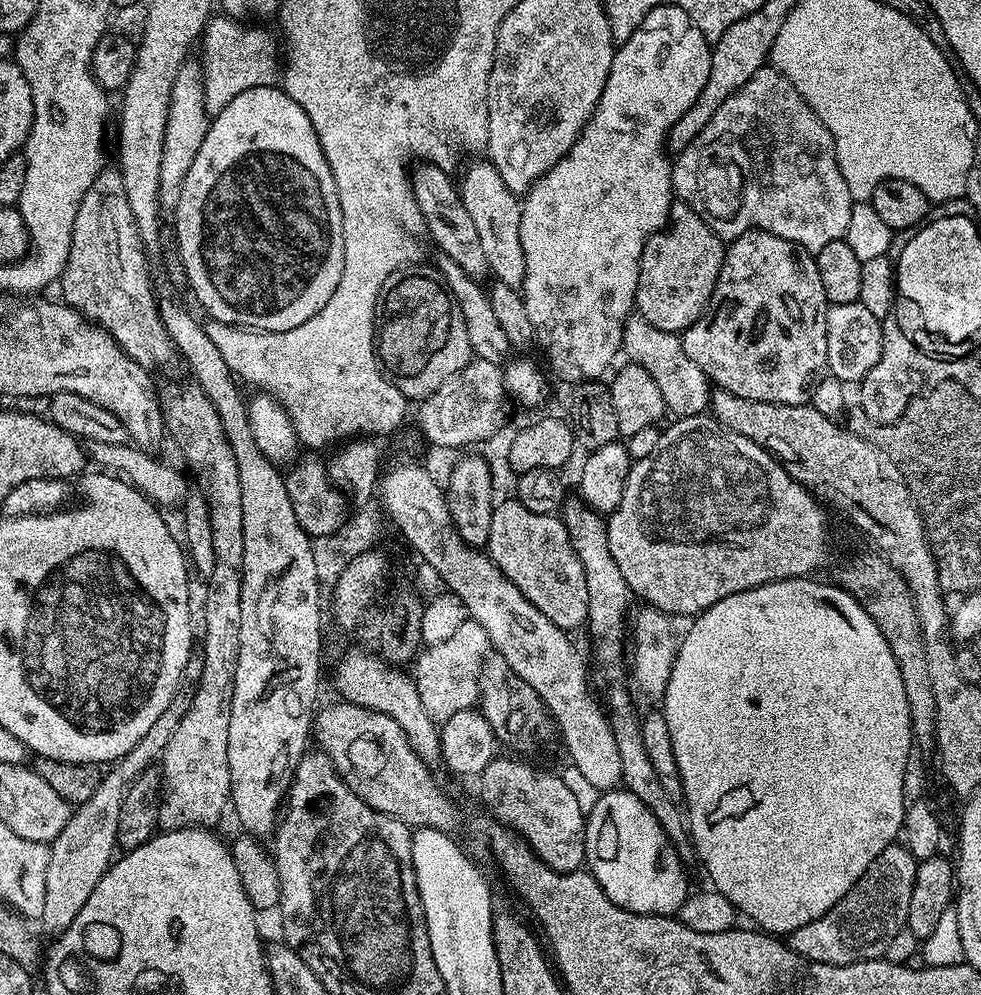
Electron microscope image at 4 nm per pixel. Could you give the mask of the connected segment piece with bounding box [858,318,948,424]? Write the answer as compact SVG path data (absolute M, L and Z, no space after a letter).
M895 318L883 321L884 341L882 354L878 362L859 381L860 400L858 406L870 418L879 424L893 424L906 410L906 406L916 396L916 388L920 388L920 380L940 380L944 372L948 372L948 364L932 364L932 355L923 352L910 338L906 336Z

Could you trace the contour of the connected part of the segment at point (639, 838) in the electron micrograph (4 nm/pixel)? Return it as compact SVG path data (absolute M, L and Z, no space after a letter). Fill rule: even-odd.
M613 790L600 795L597 805L594 810L586 816L584 822L584 859L586 861L587 871L591 872L592 876L598 882L598 886L602 886L602 890L611 900L618 906L622 906L631 912L640 912L643 916L666 916L674 914L679 911L679 908L690 895L690 887L688 888L688 880L684 877L684 868L686 868L685 861L680 859L680 855L676 852L676 848L670 842L668 835L662 830L662 826L652 814L650 810L646 810L646 806L642 806L642 802L633 792L627 790Z

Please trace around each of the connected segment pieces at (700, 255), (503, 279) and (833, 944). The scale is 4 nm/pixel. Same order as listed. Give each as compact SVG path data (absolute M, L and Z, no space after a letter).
M684 202L673 203L668 223L652 235L642 250L635 311L643 320L650 322L650 326L658 326L658 330L683 333L684 329L689 328L708 307L708 299L712 297L724 261L725 247L725 241L716 236L714 230L710 230L710 226L706 226L706 222L691 206Z
M490 162L472 165L460 182L458 191L460 203L466 206L466 214L474 218L474 227L478 230L478 239L486 253L488 271L497 281L517 290L523 289L527 277L526 254L522 250L520 237L521 201L515 193L509 191L502 182L498 170Z
M897 842L882 850L882 854L878 854L878 858L870 862L866 874L862 874L862 878L858 878L858 882L850 886L850 890L839 902L830 906L830 910L826 910L822 918L794 930L787 937L787 944L806 959L823 960L825 964L853 964L859 960L881 959L886 946L890 946L894 939L894 934L905 931L910 914L910 894L914 894L917 863L917 853L903 843Z

